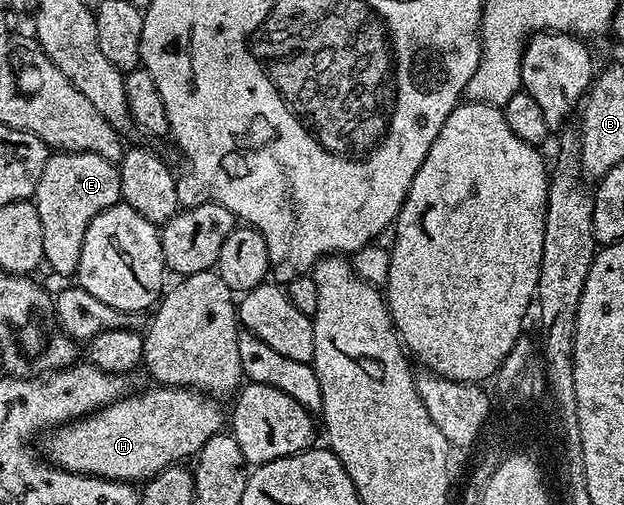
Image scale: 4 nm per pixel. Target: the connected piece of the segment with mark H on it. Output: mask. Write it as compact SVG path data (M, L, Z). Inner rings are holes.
M158 384L153 388L155 390L146 390L143 394L129 393L119 398L117 402L101 406L92 414L85 414L82 418L75 418L73 422L63 422L53 427L45 435L45 438L47 437L45 457L69 474L85 474L92 478L142 484L155 478L164 468L186 460L182 458L188 457L189 454L190 457L197 455L198 450L204 448L204 444L208 444L211 436L223 429L224 414L222 418L217 397L185 386Z

